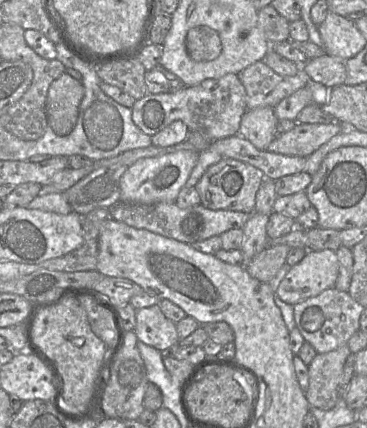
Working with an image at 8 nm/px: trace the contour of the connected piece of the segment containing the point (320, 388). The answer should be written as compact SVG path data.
M347 344L328 353L317 354L308 365L309 385L305 397L312 408L331 410L338 402L338 387L346 359L351 354Z

